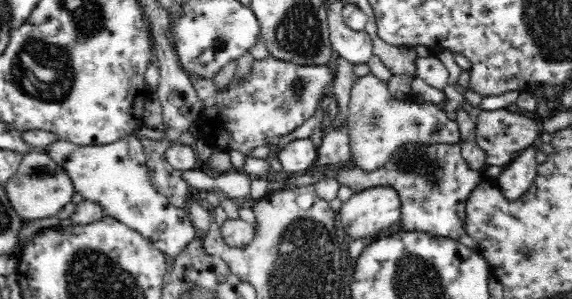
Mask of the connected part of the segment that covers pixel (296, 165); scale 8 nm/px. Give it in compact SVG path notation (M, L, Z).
M310 138L295 139L279 149L278 159L282 170L293 174L306 171L317 158L318 151Z

